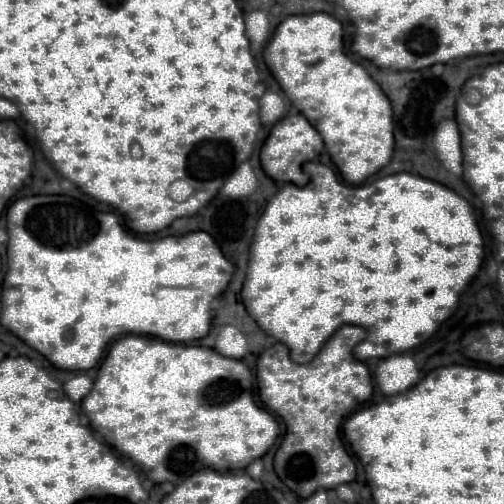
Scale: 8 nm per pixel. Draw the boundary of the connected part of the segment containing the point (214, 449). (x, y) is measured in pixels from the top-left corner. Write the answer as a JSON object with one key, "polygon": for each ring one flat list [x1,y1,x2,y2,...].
{"polygon":[[126,335,126,337,120,337,118,341,112,343,104,363,100,365,98,369,98,375,96,375,96,381,94,381,94,387,90,391,90,395,82,401,82,411,88,415,90,419,90,425,108,441,112,443,118,451,126,453,136,465,140,465,144,469,144,473,154,481,154,483,164,483,164,481,170,481,174,485,180,485,188,475,200,471,200,469,246,469,254,459,260,459,272,445,274,441,278,439,280,435,280,423,278,419,256,405,254,397,252,397,252,391,254,391,254,377,252,377,252,371,248,369,248,365,244,361,236,361,236,359,226,359,218,353,214,353,214,349,210,347,200,347,200,345,176,345,176,343,166,343,162,339,156,339,156,337,146,337,146,335]]}

